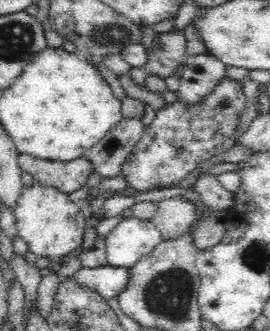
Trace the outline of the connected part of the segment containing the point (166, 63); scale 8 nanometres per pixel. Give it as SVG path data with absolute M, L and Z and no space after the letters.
M173 28L171 31L157 35L156 44L147 52L143 66L130 68L130 76L135 84L143 85L151 75L167 77L175 75L187 56L187 39L183 30Z

